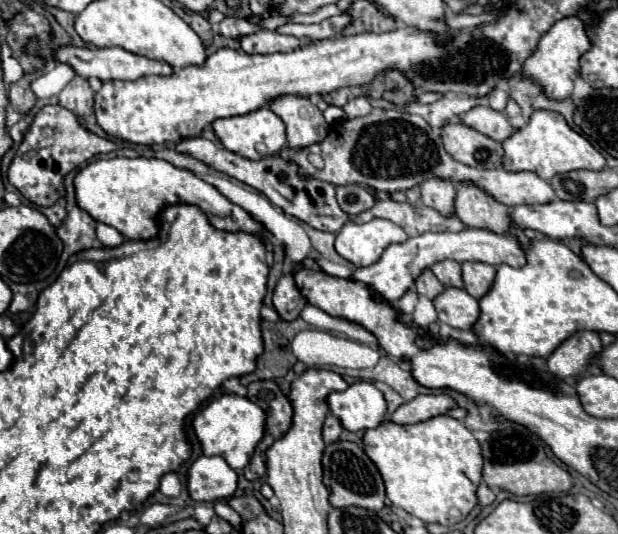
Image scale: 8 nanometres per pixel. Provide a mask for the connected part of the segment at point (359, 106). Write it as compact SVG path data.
M356 97L356 99L352 99L352 101L348 101L344 105L344 111L346 111L346 115L350 119L364 117L364 115L368 115L372 111L372 105L370 105L370 101L366 97Z

